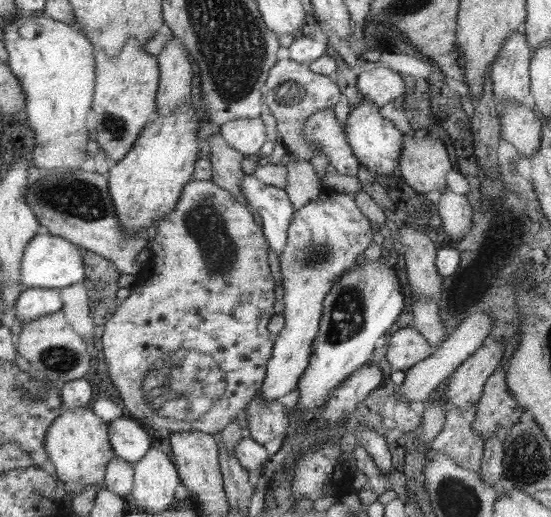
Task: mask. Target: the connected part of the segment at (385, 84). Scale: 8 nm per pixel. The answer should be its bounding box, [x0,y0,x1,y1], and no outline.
[356,67,406,108]

